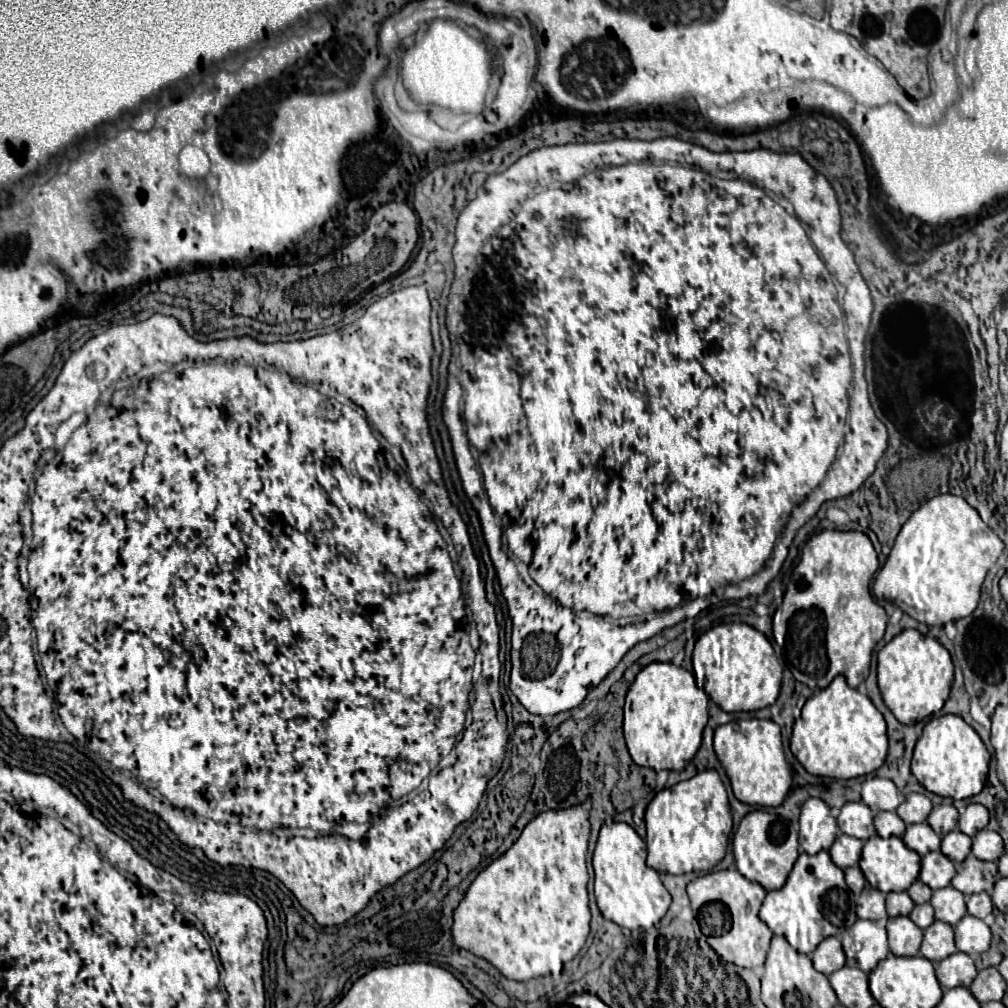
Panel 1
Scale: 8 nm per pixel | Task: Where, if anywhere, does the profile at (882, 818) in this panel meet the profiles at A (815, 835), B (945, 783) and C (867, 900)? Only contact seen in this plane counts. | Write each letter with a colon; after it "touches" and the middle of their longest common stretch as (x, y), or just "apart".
A: apart
B: apart
C: apart

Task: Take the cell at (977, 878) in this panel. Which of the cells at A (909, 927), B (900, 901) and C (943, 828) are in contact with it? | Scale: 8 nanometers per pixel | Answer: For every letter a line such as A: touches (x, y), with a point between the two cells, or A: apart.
A: apart
B: apart
C: apart

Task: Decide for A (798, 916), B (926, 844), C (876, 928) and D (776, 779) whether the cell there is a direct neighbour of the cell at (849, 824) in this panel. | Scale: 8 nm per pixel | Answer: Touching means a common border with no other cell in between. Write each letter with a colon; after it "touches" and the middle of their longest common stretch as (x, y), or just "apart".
A: apart
B: apart
C: apart
D: apart

